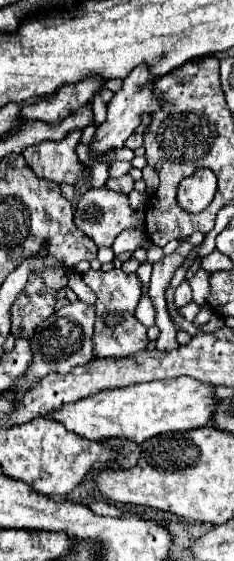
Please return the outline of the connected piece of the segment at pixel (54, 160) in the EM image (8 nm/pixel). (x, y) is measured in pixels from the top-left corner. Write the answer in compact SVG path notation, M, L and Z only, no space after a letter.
M81 131L69 133L61 141L45 141L25 149L23 157L31 169L39 169L41 177L57 183L77 183L83 177L83 165L75 153Z

